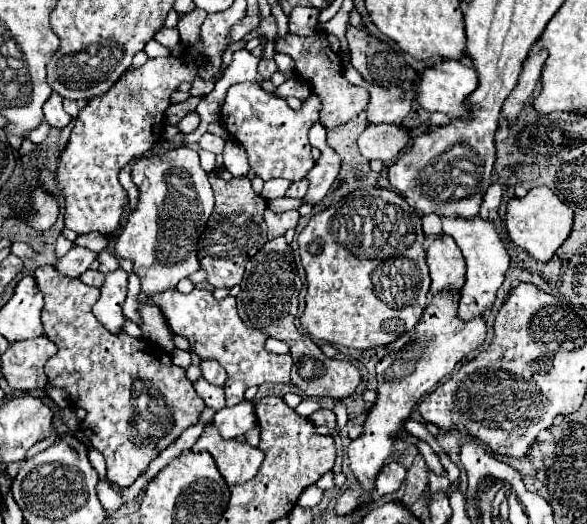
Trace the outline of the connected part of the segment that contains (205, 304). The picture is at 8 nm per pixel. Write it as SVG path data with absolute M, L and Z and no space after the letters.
M169 289L167 293L159 293L149 299L161 307L163 315L169 321L169 327L175 335L183 335L191 341L191 351L201 359L215 359L227 371L225 383L225 397L227 405L237 405L243 401L243 393L251 385L261 383L289 383L289 369L291 369L291 355L275 355L263 349L263 335L257 329L249 329L237 315L235 297L215 299L209 291L193 289L191 293L183 295L177 289Z

